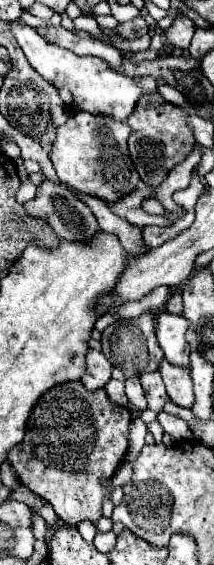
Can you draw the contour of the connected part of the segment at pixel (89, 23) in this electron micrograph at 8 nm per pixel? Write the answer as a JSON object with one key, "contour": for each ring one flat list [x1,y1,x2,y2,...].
{"contour":[[81,16,73,20,73,24,77,30,91,33,93,36,102,39,106,45,111,45,106,39,104,33,100,30,97,21,92,17]]}

